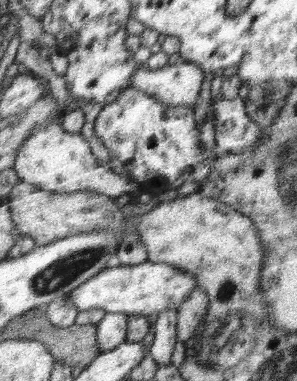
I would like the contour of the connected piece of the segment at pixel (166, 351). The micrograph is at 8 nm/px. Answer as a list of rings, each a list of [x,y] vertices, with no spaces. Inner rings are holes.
[[[179,308],[160,313],[156,321],[156,334],[150,354],[157,359],[160,364],[173,364],[175,348],[178,348],[180,339],[178,338]]]

